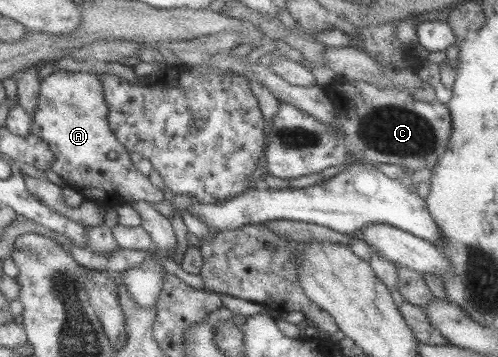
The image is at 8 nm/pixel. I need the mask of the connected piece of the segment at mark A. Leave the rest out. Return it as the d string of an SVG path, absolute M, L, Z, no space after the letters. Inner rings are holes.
M56 69L42 80L39 108L31 133L49 143L55 155L51 170L64 180L67 187L81 193L84 200L111 208L135 200L147 203L165 201L163 190L133 166L128 148L113 132L109 111L101 73ZM109 152L119 152L121 156L109 160Z

